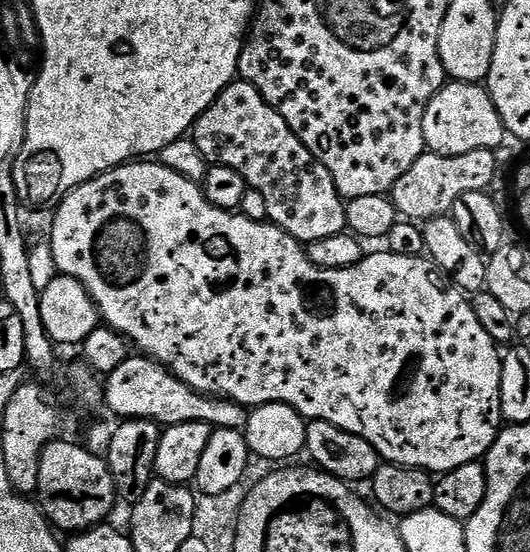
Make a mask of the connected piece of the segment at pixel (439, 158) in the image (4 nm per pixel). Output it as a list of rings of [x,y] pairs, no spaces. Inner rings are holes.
[[[493,149],[465,151],[465,155],[441,155],[424,151],[417,163],[413,163],[413,167],[409,167],[409,171],[405,171],[401,179],[397,179],[390,191],[389,196],[395,210],[400,218],[416,223],[448,216],[461,195],[482,193],[492,188],[490,185],[495,181],[495,168],[499,165],[495,156],[497,153]]]

